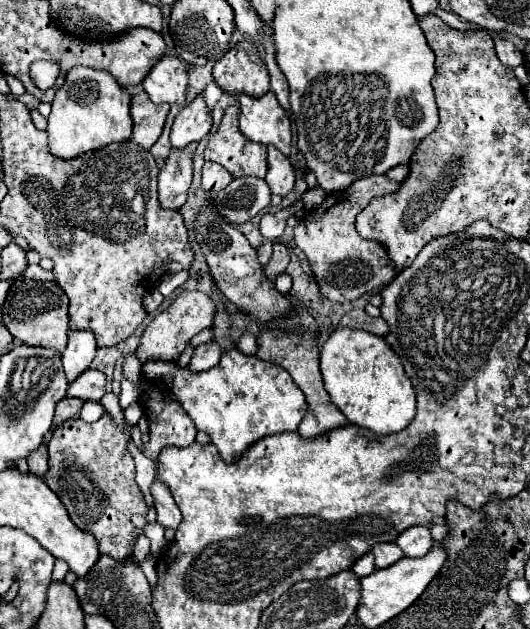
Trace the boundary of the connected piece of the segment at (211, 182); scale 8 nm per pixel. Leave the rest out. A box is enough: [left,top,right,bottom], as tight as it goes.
[202,161,234,191]

